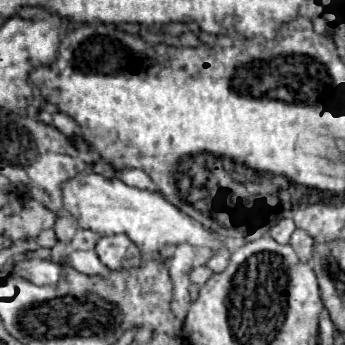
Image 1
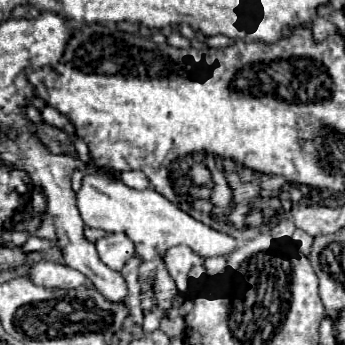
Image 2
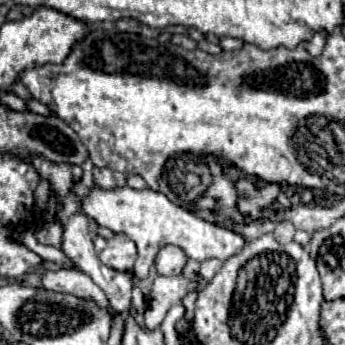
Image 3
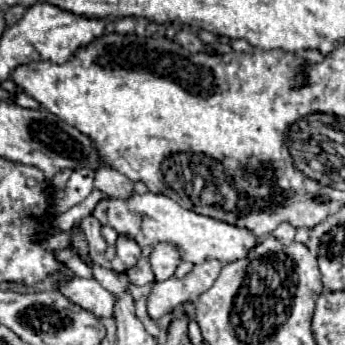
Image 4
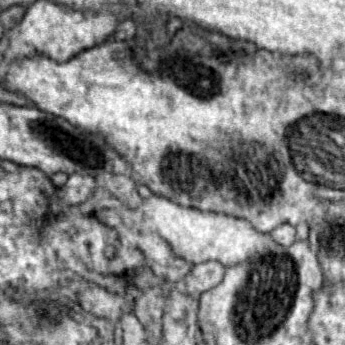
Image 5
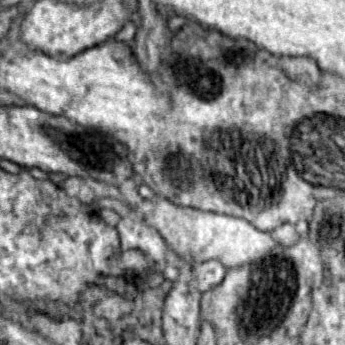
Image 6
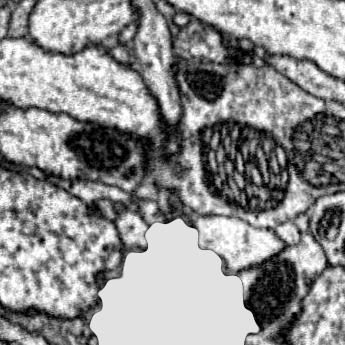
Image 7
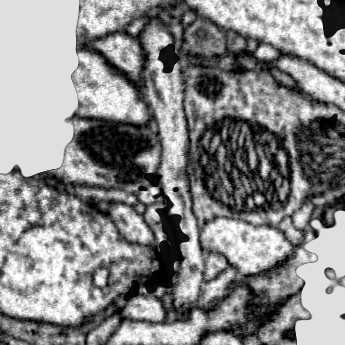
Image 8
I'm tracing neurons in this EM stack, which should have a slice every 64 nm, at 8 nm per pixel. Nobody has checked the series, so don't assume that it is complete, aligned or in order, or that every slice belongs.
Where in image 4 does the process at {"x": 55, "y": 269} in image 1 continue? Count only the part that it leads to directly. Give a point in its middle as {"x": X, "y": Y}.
{"x": 95, "y": 299}

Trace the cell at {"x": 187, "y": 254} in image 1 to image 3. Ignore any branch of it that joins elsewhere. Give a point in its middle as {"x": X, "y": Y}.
{"x": 170, "y": 261}

